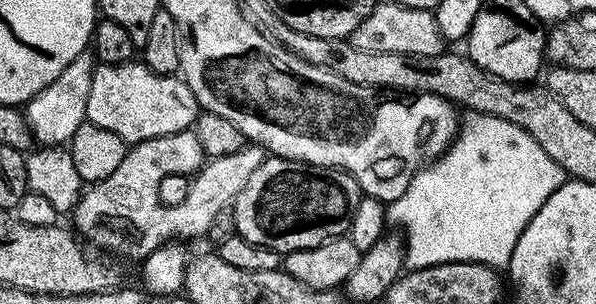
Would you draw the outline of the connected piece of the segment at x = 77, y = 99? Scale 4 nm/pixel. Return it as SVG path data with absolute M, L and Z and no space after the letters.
M82 52L61 71L52 85L46 86L25 104L26 123L29 125L31 136L39 144L43 146L65 144L75 135L76 129L85 122L95 66L93 56L89 52Z

